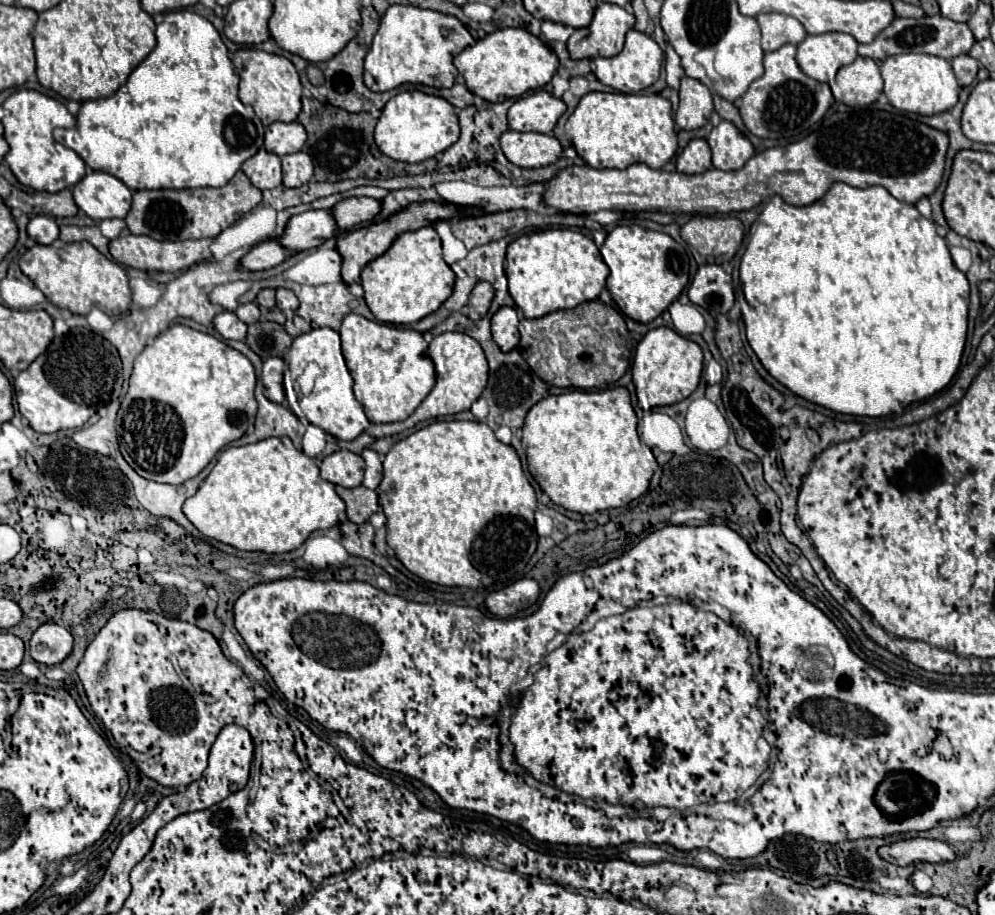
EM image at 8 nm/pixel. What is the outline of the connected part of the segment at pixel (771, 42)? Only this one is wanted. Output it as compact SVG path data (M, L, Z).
M758 14L758 24L762 30L762 50L772 52L784 44L798 46L808 34L804 26L786 14Z

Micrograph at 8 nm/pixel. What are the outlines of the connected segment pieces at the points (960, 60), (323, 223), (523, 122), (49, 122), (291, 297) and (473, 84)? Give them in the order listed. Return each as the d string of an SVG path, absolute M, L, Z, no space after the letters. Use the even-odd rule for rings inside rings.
M956 56L952 60L952 68L954 68L954 74L960 82L960 86L970 86L976 78L976 72L978 72L978 62L972 58L972 56Z
M308 210L288 220L284 234L278 242L288 252L302 252L320 246L324 240L338 234L336 220L330 210Z
M534 92L516 100L508 110L508 126L516 132L550 134L558 118L566 112L560 98L550 92Z
M16 90L12 96L6 98L2 104L4 108L4 140L8 142L10 150L4 156L12 174L18 178L20 184L34 188L38 192L60 192L64 188L74 186L84 178L86 164L74 152L56 144L52 138L54 128L74 128L76 118L66 110L66 106L42 92L36 90Z
M278 288L276 290L276 306L282 312L294 312L298 308L298 298L296 298L296 294L292 294L292 290Z
M502 28L488 34L484 40L478 40L474 46L464 48L454 58L454 66L464 76L472 94L488 102L504 102L528 90L546 86L558 70L558 58L546 42L524 28Z

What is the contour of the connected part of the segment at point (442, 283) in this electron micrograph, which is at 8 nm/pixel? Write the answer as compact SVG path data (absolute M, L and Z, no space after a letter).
M432 226L402 232L388 252L363 268L360 278L364 300L376 320L396 326L414 324L436 312L454 288L454 272L442 258L440 238Z

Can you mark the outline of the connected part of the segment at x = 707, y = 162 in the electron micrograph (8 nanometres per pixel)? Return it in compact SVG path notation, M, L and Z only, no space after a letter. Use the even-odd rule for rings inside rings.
M694 138L676 158L676 170L682 174L700 174L712 168L712 154L710 146L702 138Z

